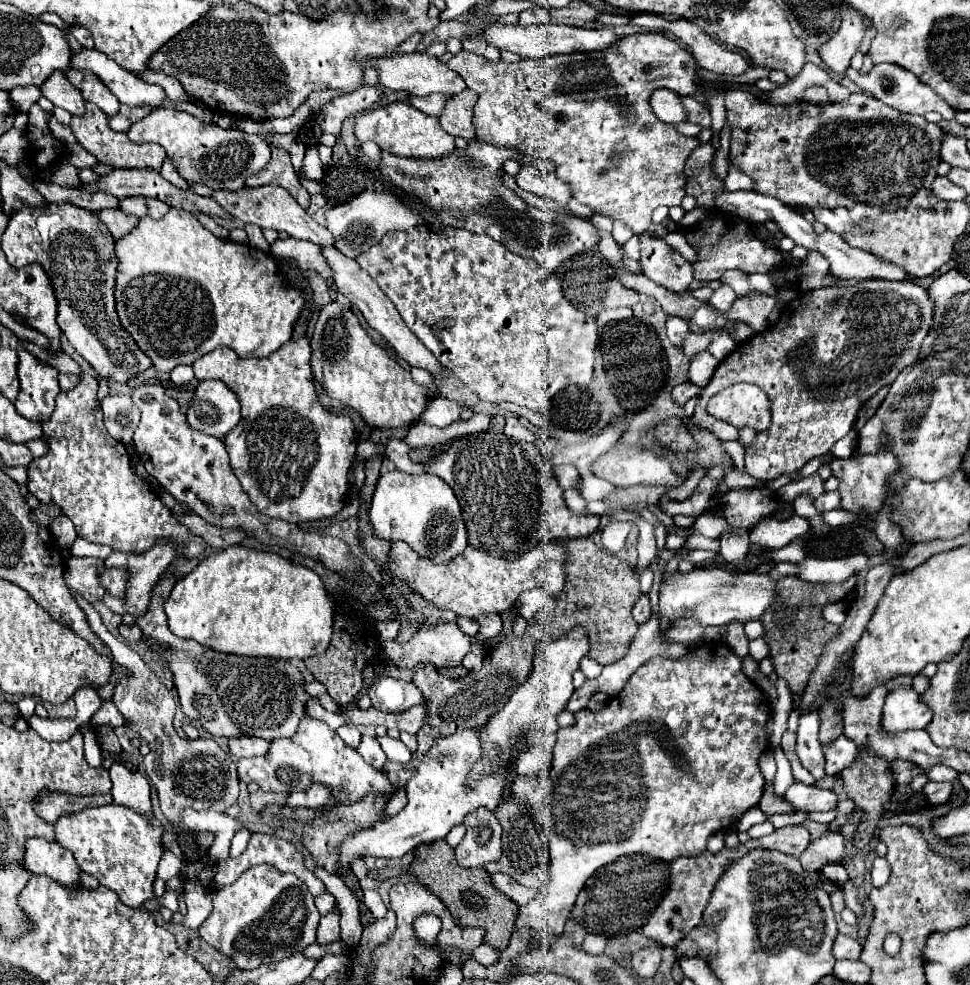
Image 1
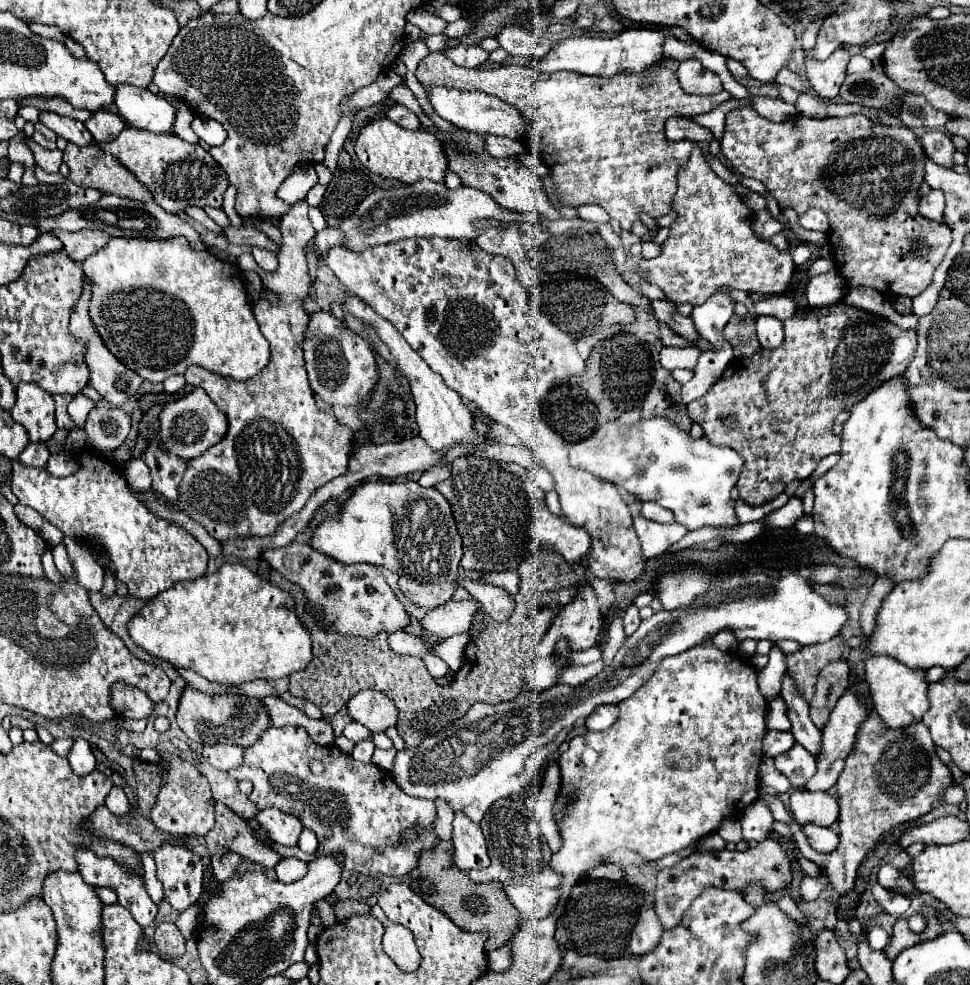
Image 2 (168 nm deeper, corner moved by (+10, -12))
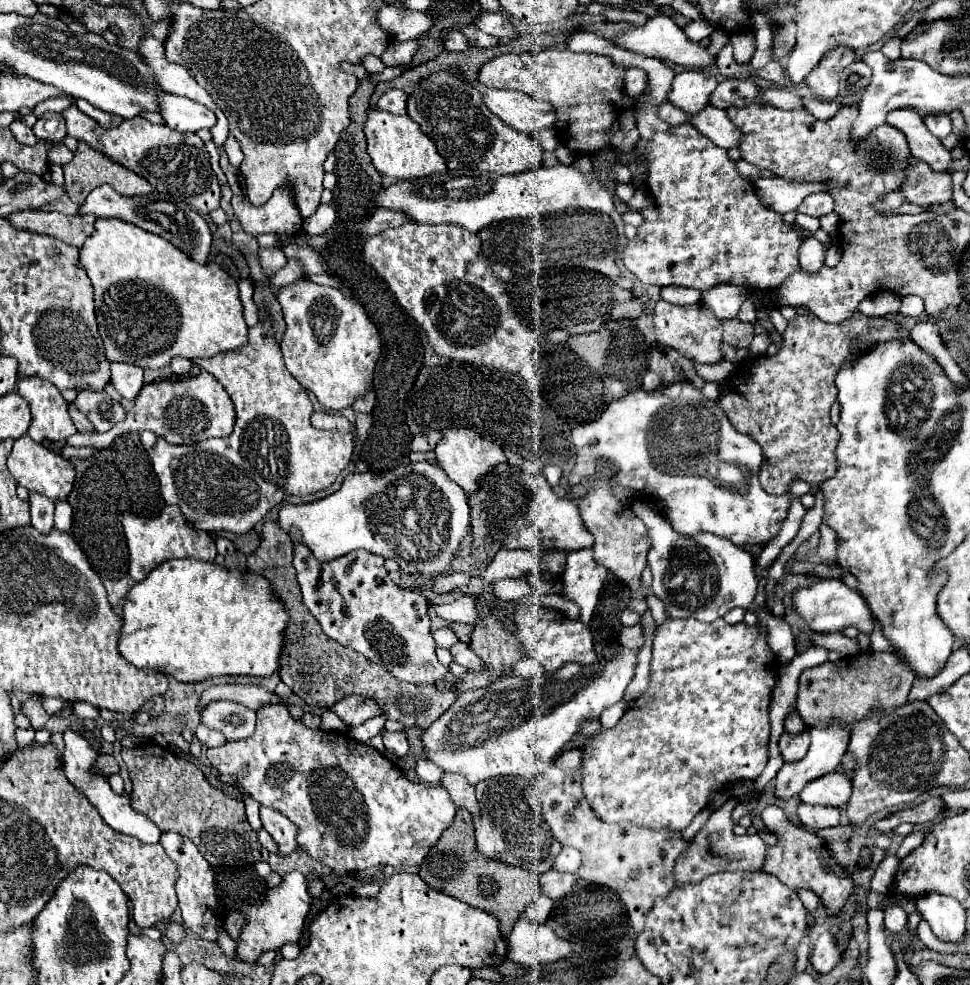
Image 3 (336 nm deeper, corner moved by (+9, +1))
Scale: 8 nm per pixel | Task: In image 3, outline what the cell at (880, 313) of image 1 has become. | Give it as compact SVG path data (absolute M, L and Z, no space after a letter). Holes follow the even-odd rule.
M858 310L840 324L824 324L812 314L796 314L796 318L788 322L786 332L782 334L782 346L774 356L764 354L758 358L750 358L748 362L740 364L740 368L736 368L736 372L726 382L720 384L720 396L716 400L716 406L728 416L738 432L750 436L762 448L764 462L760 466L758 480L766 492L780 496L788 490L788 484L794 478L802 478L810 484L822 484L824 478L836 472L834 448L840 436L836 426L830 422L830 406L836 398L836 374L846 360L856 360L874 344L904 340L908 336L910 334L902 324L880 316L864 316Z

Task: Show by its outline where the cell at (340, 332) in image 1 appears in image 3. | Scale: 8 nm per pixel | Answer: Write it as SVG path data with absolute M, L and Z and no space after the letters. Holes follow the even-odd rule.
M306 278L300 280L300 284L282 288L278 294L278 302L282 306L284 320L286 320L286 334L280 342L280 346L282 346L284 362L286 362L286 368L290 370L290 374L306 390L314 392L326 410L342 410L342 408L352 406L352 402L360 394L364 394L368 390L368 386L372 384L374 364L378 362L380 348L382 348L378 330L366 316L364 308L358 302L346 298L340 290L314 284Z

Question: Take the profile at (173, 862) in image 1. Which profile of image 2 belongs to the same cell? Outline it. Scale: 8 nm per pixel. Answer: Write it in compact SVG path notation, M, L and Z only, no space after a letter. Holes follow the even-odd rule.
M113 787L113 789L111 789L111 793L107 795L105 805L109 807L111 813L119 813L119 815L127 815L127 813L129 813L129 807L131 807L121 787Z

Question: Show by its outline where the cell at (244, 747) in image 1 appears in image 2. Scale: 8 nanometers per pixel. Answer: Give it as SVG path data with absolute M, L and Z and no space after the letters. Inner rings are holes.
M217 743L211 747L205 745L201 755L209 765L213 765L221 771L229 771L243 763L243 747L239 747L239 745L227 745L227 743Z

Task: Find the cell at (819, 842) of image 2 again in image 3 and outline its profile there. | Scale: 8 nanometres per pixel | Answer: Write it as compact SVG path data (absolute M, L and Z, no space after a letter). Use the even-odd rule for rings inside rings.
M798 806L798 818L806 828L836 828L840 824L840 810L828 806Z

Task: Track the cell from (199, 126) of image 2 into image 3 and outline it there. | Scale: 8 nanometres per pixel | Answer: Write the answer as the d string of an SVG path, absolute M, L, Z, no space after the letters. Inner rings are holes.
M168 92L158 96L158 114L164 118L166 126L176 132L198 132L200 128L212 128L216 124L212 110L190 98Z

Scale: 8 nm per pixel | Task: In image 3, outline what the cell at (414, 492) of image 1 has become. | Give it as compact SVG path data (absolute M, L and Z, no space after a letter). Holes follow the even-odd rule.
M418 462L398 466L386 474L358 474L344 478L342 488L334 494L300 506L282 506L278 522L290 532L294 542L306 542L312 554L322 560L340 558L352 550L368 550L382 558L392 558L404 572L424 572L432 576L448 574L460 542L468 534L470 508L466 494L456 482L448 480L440 466ZM416 506L420 530L392 530L392 508L406 510Z

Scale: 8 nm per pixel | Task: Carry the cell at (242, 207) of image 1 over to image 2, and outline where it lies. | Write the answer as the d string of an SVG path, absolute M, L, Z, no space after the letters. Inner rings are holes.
M433 237L433 239L403 239L403 241L395 241L395 243L387 243L387 245L375 245L375 247L369 247L361 253L355 253L355 251L349 251L349 249L331 249L325 259L323 259L331 269L333 273L337 275L337 279L349 289L353 291L355 295L359 295L361 301L365 301L367 305L371 305L371 309L375 309L375 313L379 313L383 319L391 321L397 331L405 337L405 341L427 361L427 365L439 373L443 377L443 381L455 389L461 399L477 409L481 409L485 415L489 415L491 419L495 419L499 423L499 437L507 437L511 443L500 443L508 445L523 444L527 447L531 435L539 429L539 426L534 425L534 413L539 408L539 401L553 389L557 387L559 383L567 381L569 377L573 375L579 375L583 373L583 369L587 367L587 359L589 359L589 353L591 353L591 347L595 343L597 337L575 337L571 333L563 333L561 329L557 329L557 325L553 325L551 319L543 317L543 313L539 313L537 309L531 307L529 303L529 291L525 287L519 285L517 277L515 277L515 269L513 269L513 263L511 259L507 257L501 257L501 255L489 255L485 253L483 249L475 247L473 243L469 241L459 241L459 239L441 239L441 237Z

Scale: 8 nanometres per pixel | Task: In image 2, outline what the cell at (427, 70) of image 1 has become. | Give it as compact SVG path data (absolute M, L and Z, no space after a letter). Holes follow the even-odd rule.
M425 87L425 89L429 93L429 101L435 107L435 111L455 127L463 127L475 133L491 133L509 139L521 139L531 129L531 121L527 121L515 107L505 105L499 97L487 95L483 91L459 91L447 87Z

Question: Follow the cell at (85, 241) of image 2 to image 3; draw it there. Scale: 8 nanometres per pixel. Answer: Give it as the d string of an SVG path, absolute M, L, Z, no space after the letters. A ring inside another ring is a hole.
M28 210L28 212L16 212L8 220L16 224L16 228L40 232L54 236L66 244L82 246L84 240L94 232L96 216L66 216L60 212L44 212L44 210Z

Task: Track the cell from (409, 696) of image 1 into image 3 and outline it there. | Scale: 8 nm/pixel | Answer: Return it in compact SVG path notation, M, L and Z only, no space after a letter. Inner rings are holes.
M346 696L340 702L332 706L332 712L336 712L348 726L356 726L366 722L368 718L382 716L382 708L374 698L368 696Z

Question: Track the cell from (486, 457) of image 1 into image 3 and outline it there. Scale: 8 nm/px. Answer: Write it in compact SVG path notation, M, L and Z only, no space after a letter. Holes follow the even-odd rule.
M498 464L490 470L482 480L480 488L468 496L470 506L470 524L474 532L474 544L478 548L486 548L494 540L494 526L508 530L502 540L504 548L538 548L538 550L582 550L594 544L592 534L584 528L580 520L578 506L572 500L558 498L554 490L548 486L542 474L526 474L512 466ZM514 526L514 536L512 536Z

